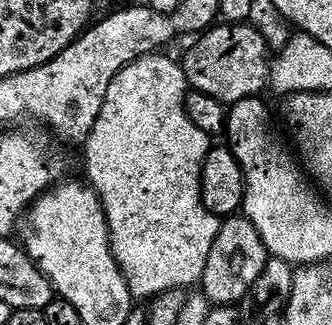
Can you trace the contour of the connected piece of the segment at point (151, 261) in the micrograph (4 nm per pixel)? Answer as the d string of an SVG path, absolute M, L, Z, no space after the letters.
M152 54L140 57L135 61L131 61L118 73L107 90L98 120L95 122L88 140L83 144L85 168L89 171L88 183L101 195L101 201L105 207L107 222L109 223L109 241L113 244L113 253L117 259L117 264L121 268L121 273L124 274L129 288L134 297L137 298L141 298L141 296L152 298L162 296L164 292L192 289L189 287L196 280L198 283L204 277L207 258L211 254L211 246L215 246L215 238L222 226L222 221L218 215L209 210L203 199L202 172L205 169L206 161L211 156L211 153L209 153L209 136L185 113L185 92L190 91L190 86L185 77L184 67L178 61L176 64L171 57L163 55Z

